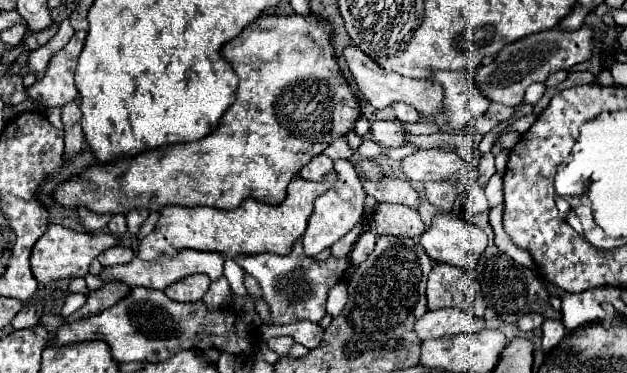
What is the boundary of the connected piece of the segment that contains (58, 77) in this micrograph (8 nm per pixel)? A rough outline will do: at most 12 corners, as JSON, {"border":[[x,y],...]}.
{"border":[[85,30],[51,58],[43,80],[27,88],[43,106],[77,98],[73,74]]}

